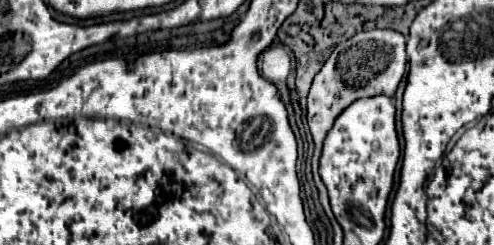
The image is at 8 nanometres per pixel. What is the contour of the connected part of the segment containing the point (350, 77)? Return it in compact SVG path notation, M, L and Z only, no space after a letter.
M368 30L368 32L358 32L350 40L340 42L322 70L316 74L310 94L308 94L308 126L314 138L314 158L312 158L312 168L314 168L314 182L320 180L318 174L318 160L322 154L322 142L332 128L336 116L350 106L354 100L364 98L364 96L394 96L400 80L404 78L406 72L406 38L396 32L396 30Z

